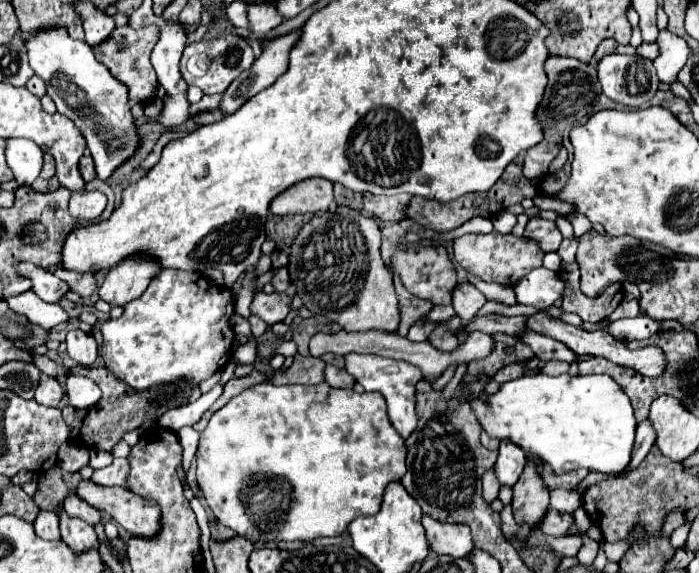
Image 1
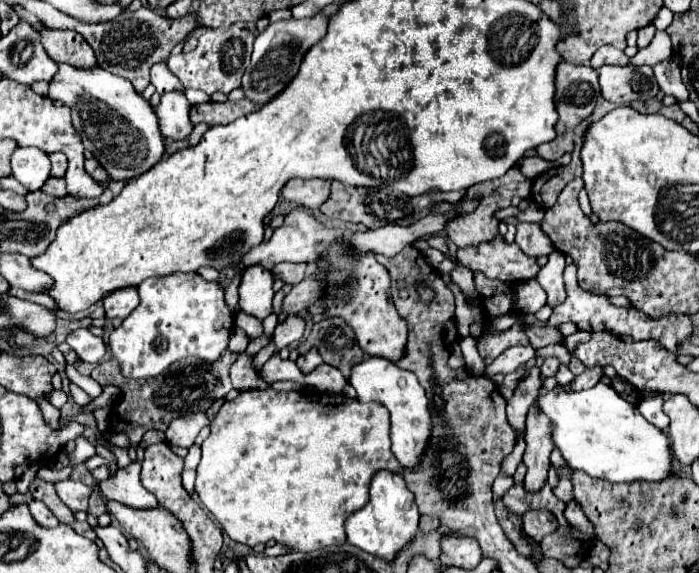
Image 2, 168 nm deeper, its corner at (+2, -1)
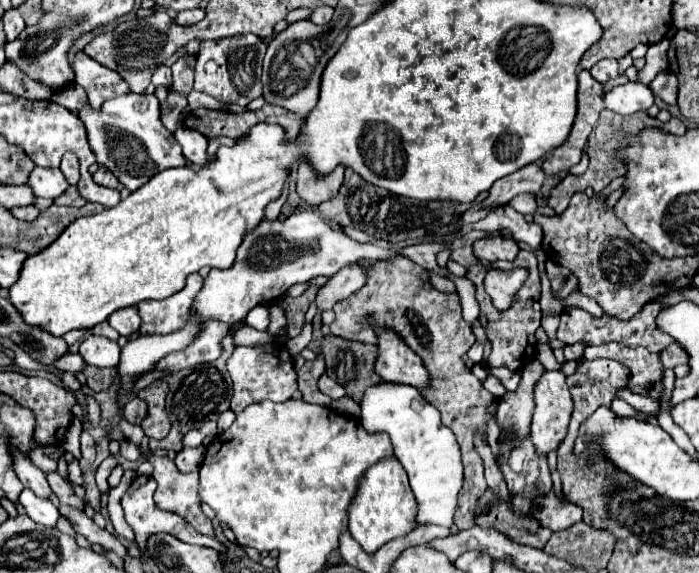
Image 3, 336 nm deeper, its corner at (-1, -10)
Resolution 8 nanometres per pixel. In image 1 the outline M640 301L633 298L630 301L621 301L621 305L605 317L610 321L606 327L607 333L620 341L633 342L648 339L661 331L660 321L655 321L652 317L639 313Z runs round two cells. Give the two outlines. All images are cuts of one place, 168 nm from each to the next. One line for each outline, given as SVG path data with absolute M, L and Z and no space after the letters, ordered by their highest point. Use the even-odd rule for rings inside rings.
M633 298L630 301L621 301L621 305L618 305L618 307L608 315L608 317L605 317L604 320L608 320L611 323L618 320L618 319L625 319L625 318L632 318L637 317L639 313L639 307L640 307L640 301L636 298Z
M639 314L637 317L618 319L606 327L607 333L620 341L633 342L648 339L661 331L661 322Z

